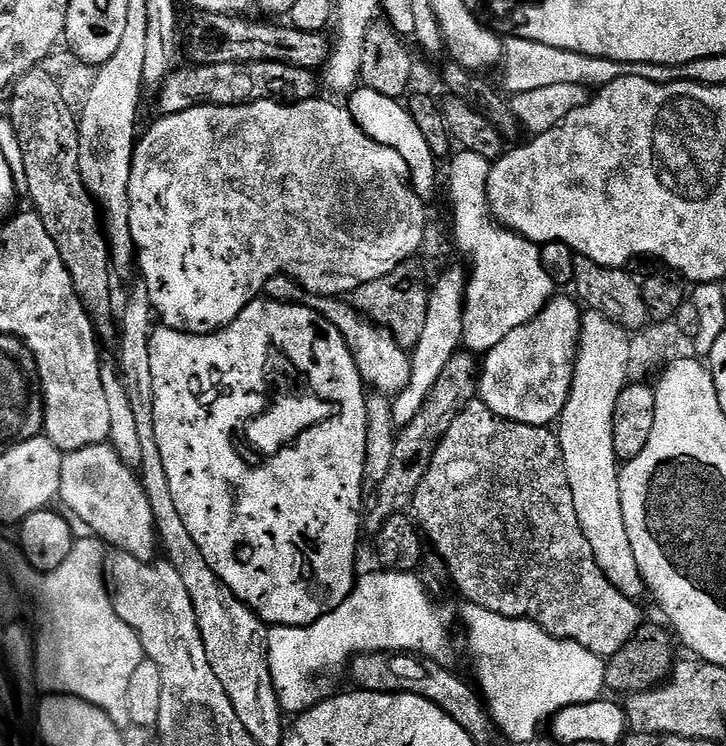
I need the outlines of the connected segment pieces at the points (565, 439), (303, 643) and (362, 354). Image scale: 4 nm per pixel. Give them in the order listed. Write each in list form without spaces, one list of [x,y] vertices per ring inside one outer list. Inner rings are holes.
[[[588,310],[581,315],[580,349],[576,351],[570,398],[558,421],[558,435],[570,494],[574,494],[574,510],[578,510],[582,534],[590,542],[598,566],[602,566],[602,572],[618,590],[640,598],[645,595],[646,585],[638,558],[634,556],[634,546],[630,544],[630,534],[626,532],[626,518],[622,516],[622,464],[614,450],[614,406],[618,406],[618,394],[622,394],[630,380],[632,340],[629,329],[600,312]]]
[[[379,570],[369,576],[361,575],[352,594],[333,612],[327,612],[313,624],[302,624],[297,628],[276,626],[268,633],[268,665],[272,667],[272,681],[285,713],[309,712],[313,706],[325,699],[323,676],[332,676],[349,667],[360,653],[409,653],[424,658],[436,658],[448,644],[448,620],[444,612],[432,601],[428,588],[412,572]]]
[[[287,274],[270,278],[266,282],[263,295],[273,300],[289,300],[304,304],[306,307],[313,308],[323,316],[333,320],[340,327],[344,340],[347,341],[353,356],[356,358],[356,365],[365,385],[387,394],[395,394],[402,392],[410,382],[412,357],[409,349],[402,347],[385,328],[381,328],[380,325],[365,316],[359,309],[353,308],[351,303],[344,302],[344,304],[339,304],[341,302],[339,299],[304,289]]]

